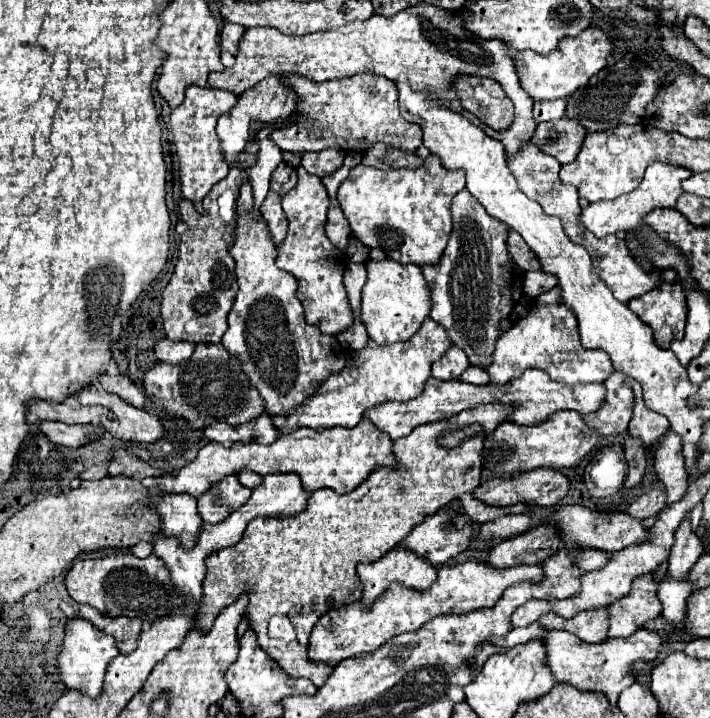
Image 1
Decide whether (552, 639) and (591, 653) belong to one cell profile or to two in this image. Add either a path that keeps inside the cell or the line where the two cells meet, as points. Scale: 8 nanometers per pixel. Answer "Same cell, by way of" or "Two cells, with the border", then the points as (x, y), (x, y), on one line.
Same cell, by way of (568, 654)

